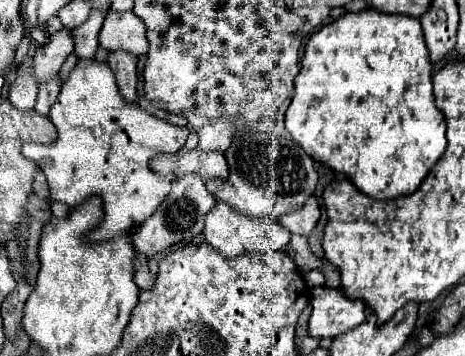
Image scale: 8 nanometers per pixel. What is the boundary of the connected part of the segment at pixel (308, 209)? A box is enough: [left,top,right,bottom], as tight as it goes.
[279,195,321,235]

